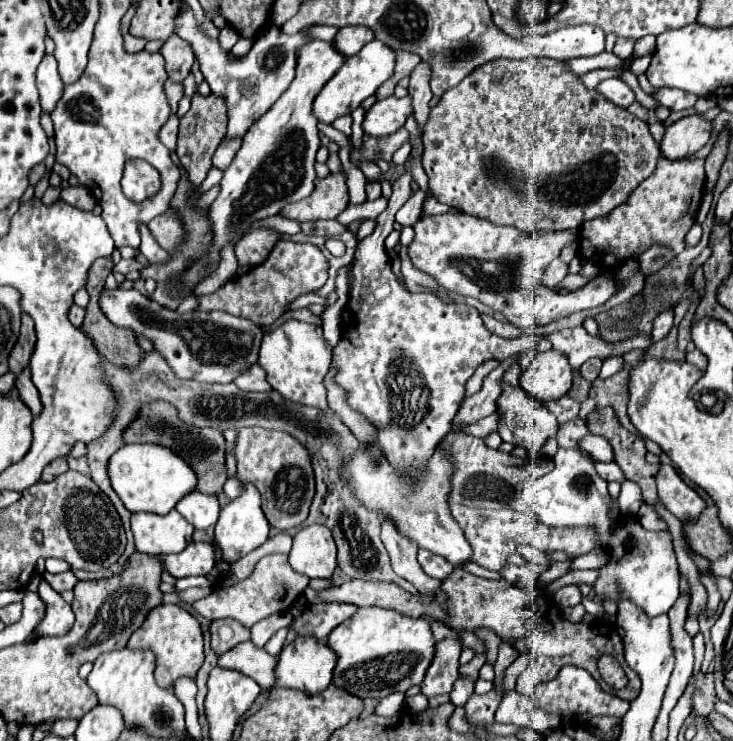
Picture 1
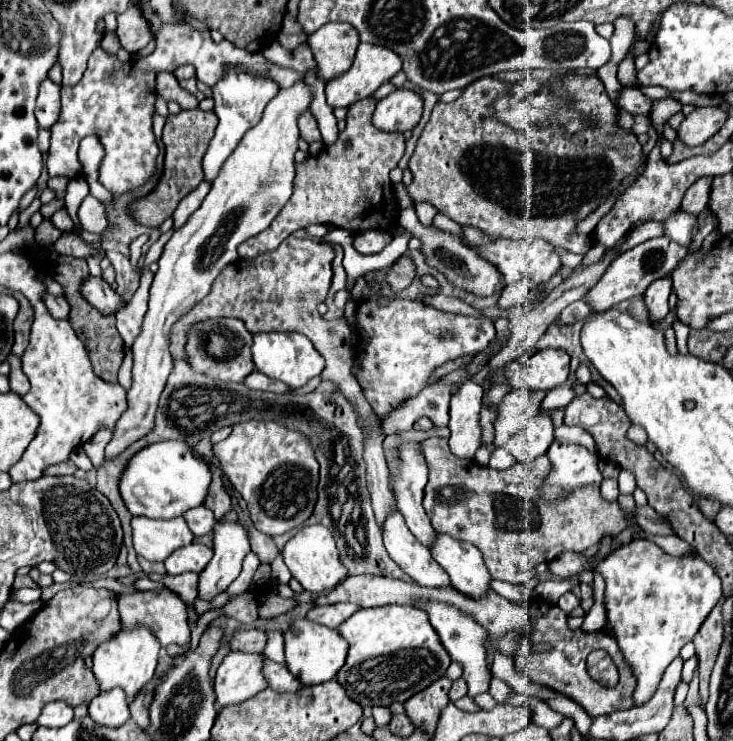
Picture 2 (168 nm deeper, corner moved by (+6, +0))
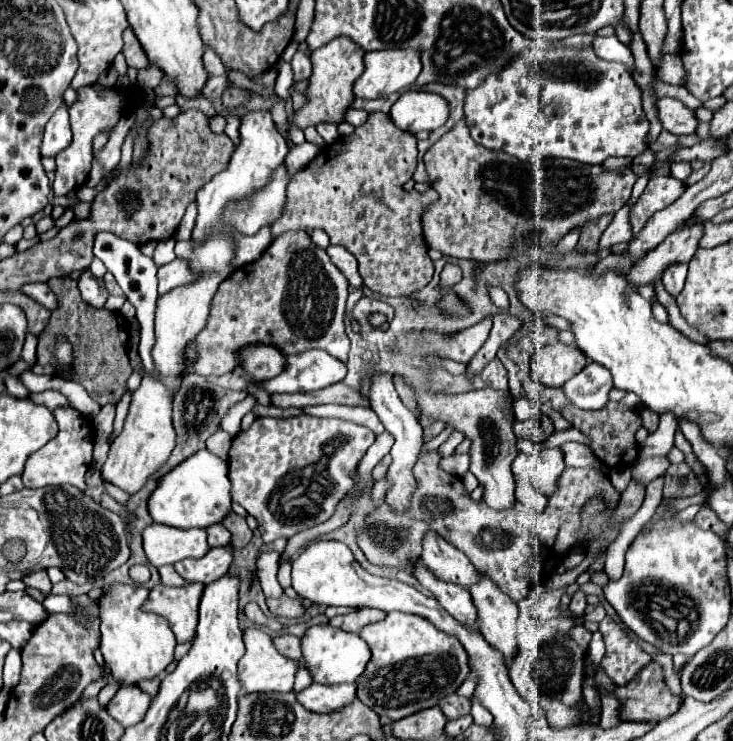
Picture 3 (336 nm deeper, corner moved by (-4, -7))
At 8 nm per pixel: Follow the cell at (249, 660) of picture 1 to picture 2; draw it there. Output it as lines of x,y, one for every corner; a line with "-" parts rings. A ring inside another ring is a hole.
265,658
263,672
265,672
265,680
267,680
269,688
275,692
295,692
295,690
303,688
301,682
297,678
293,678
285,666
281,666
269,658

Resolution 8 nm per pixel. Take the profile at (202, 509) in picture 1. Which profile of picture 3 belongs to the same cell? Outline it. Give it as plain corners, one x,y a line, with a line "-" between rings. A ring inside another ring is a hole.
221,523
207,527
207,533
209,533
209,547
227,547
231,543
231,533

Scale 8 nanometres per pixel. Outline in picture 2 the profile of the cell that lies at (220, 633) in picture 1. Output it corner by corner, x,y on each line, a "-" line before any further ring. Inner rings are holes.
239,628
233,632
231,640
229,640
229,648
231,650
241,650
241,652
263,652
265,646
265,632
261,630
247,630
247,628

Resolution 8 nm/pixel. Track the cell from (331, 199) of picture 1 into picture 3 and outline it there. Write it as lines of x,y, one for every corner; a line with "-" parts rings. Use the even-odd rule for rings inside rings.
369,113
367,121
361,127
355,127
351,135
339,137
335,143
323,147
319,155
293,177
293,181
287,185
287,207
283,209
283,215
273,223
273,237
291,229
311,231
319,227
329,235
331,245
341,245
351,255
355,255
359,263
359,275
367,289
385,297
411,297
415,291
423,289
435,273
433,261
427,255
429,247
423,239
421,227
421,215
431,205
431,199
417,191
407,193
401,187
411,179
415,165
415,137
397,129
385,113

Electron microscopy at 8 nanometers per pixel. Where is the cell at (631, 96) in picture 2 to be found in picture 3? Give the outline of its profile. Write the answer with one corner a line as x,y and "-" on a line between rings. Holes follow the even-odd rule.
671,97
659,99
659,119
663,123
663,129
673,135
695,135
699,123
693,109

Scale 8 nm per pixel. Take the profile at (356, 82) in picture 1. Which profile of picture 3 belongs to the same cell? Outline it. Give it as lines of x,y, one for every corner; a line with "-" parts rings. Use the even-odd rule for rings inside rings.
385,49
365,53
365,71
353,91
361,99
387,97
403,87
415,85
421,73
421,59
411,49

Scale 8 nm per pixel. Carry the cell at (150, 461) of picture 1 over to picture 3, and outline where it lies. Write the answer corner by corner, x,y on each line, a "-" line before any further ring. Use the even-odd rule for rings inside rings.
201,449
161,479
159,487
153,491
149,499
149,511
155,523
179,529
205,529
209,525
221,523
225,515
231,511
231,503
233,497
227,463
221,457
209,453
207,449

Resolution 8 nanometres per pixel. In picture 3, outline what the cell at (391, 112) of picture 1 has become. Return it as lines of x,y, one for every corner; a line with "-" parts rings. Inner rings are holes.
411,89
403,93
391,107
391,121
411,135
419,131
435,131
449,117
449,103
429,91

